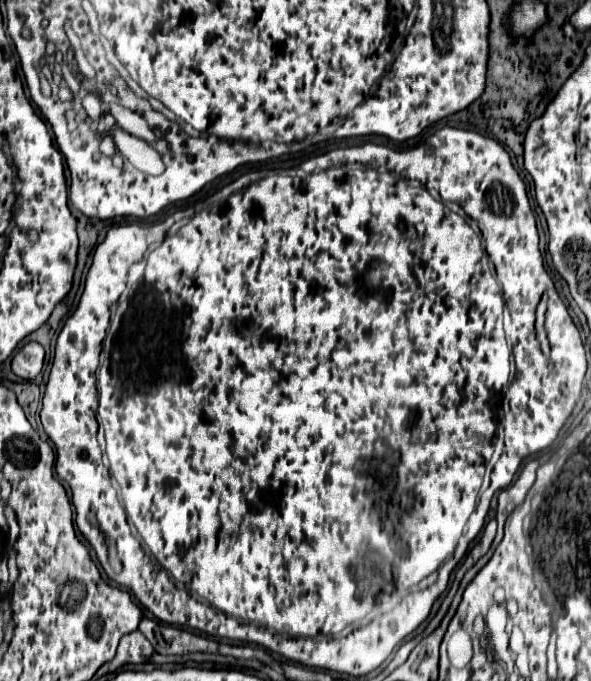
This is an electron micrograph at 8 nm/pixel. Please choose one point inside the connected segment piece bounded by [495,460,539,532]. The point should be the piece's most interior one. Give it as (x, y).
(514, 494)

